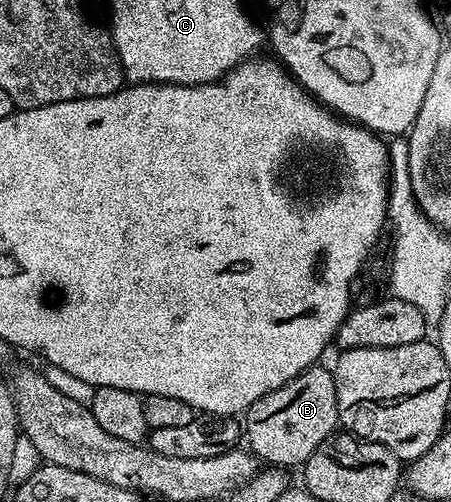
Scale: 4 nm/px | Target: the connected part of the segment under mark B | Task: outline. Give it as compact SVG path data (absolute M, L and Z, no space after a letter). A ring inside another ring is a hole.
M321 364L310 366L300 375L296 375L296 379L284 383L284 387L276 387L276 391L256 399L256 403L252 403L252 407L246 410L244 441L249 452L253 453L259 462L270 467L291 467L290 465L301 467L312 455L312 451L316 451L316 447L320 447L320 443L324 443L329 437L334 436L340 425L338 404L336 403L336 383L333 372L329 368L322 368Z

